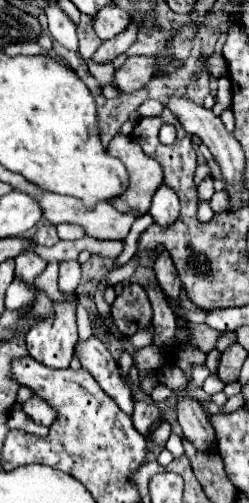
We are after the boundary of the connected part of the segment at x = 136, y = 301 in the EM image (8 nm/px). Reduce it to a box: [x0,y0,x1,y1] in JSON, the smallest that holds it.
[112,282,152,338]

